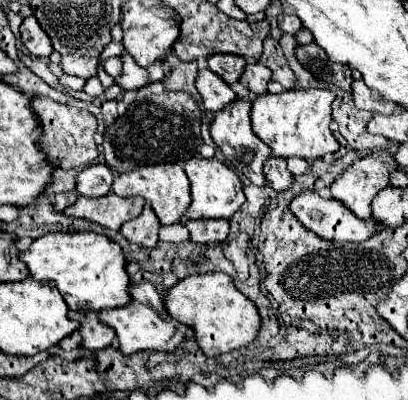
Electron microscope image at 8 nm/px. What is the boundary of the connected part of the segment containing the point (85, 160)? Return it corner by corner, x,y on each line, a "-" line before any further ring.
35,97
31,101
31,107
43,125
43,135
39,139
39,145
45,151
53,169
59,169
59,167
61,169
79,169
79,167
91,165
99,157
97,143
93,141
93,135
97,131
97,119
89,111
61,105
47,97

